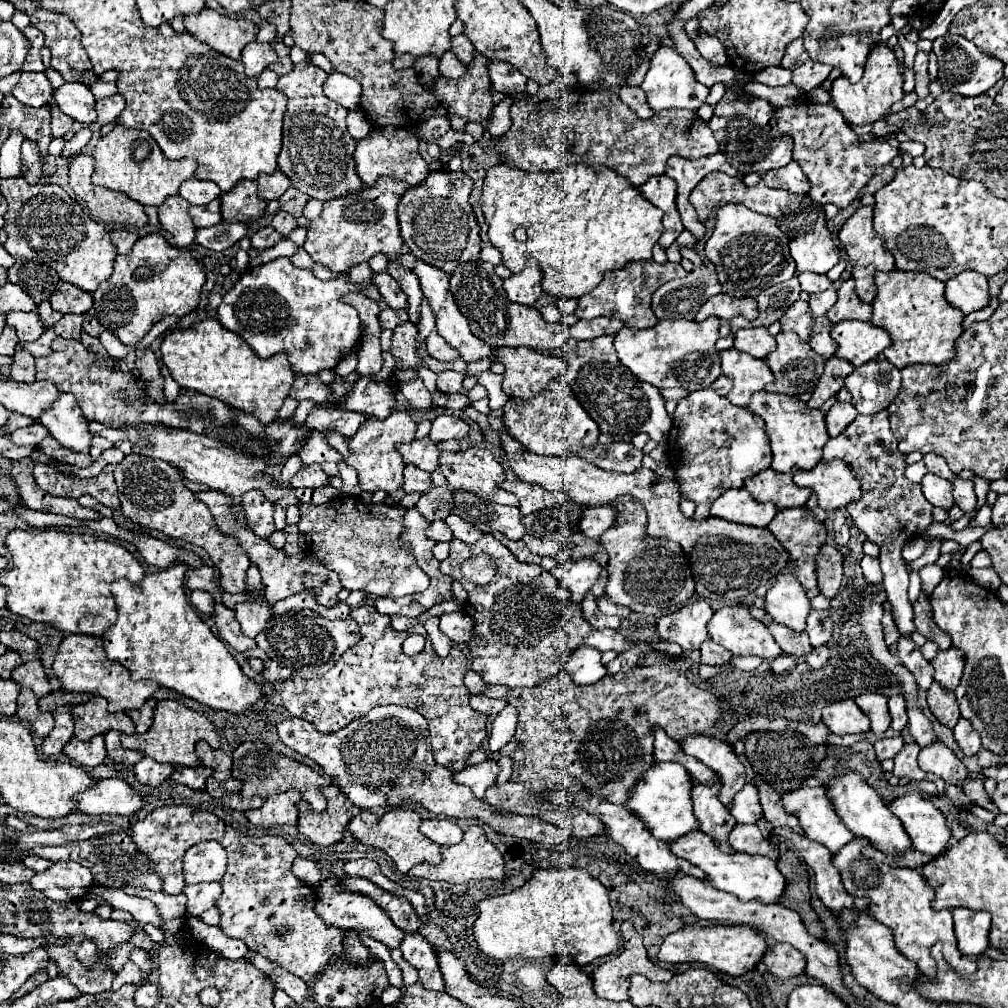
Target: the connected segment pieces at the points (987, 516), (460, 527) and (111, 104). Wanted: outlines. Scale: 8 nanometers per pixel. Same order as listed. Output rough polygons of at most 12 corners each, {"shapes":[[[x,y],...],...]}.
{"shapes":[[[983,504],[969,526],[987,526],[991,522],[991,506]],[[457,514],[445,518],[453,536],[467,542],[477,542],[483,536],[473,524]],[[121,94],[97,100],[97,124],[113,122],[125,108]]]}

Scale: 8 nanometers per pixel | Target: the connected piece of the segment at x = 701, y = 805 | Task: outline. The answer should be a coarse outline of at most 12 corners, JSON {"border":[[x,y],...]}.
{"border":[[691,780],[699,830],[729,852],[727,834],[737,822],[717,798],[721,782]]}

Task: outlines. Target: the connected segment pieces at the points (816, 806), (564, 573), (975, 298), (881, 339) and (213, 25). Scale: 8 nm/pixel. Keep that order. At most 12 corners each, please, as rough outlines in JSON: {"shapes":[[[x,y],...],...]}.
{"shapes":[[[825,788],[781,794],[805,836],[835,854],[855,838],[837,818]],[[593,558],[567,560],[551,574],[579,604],[599,578]],[[973,270],[945,282],[963,314],[989,304],[987,278]],[[871,322],[833,324],[837,358],[855,368],[891,346]],[[211,8],[185,16],[193,38],[233,60],[253,42],[253,22]]]}

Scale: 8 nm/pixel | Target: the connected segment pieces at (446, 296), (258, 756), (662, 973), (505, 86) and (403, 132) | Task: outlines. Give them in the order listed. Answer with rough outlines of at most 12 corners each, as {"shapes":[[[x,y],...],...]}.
{"shapes":[[[415,262],[437,332],[465,362],[489,358],[491,348],[469,330],[449,290],[449,276]],[[277,722],[233,750],[241,794],[299,790],[315,812],[331,784],[317,762],[279,740]],[[631,922],[621,924],[623,950],[593,972],[595,994],[627,1000],[631,974],[669,982],[671,970],[647,958]],[[489,62],[497,92],[523,92],[527,78],[509,62]],[[407,128],[371,130],[357,140],[359,178],[417,186],[429,176]]]}

